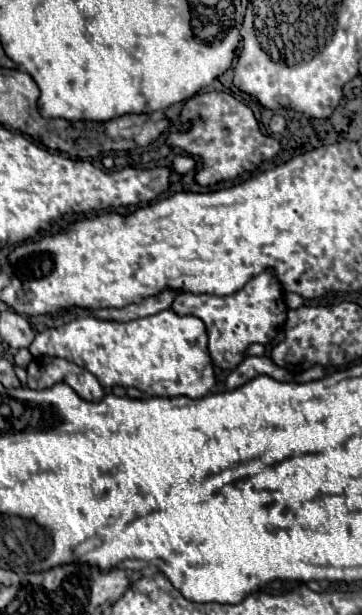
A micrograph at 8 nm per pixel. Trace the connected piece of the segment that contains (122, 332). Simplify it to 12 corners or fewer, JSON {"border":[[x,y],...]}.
{"border":[[171,310],[81,316],[35,334],[33,356],[101,386],[209,394],[207,330]]}

